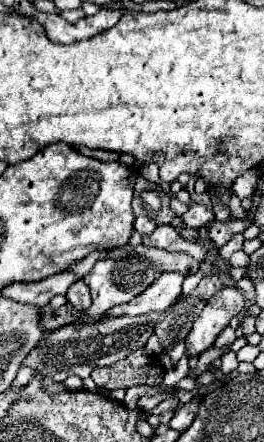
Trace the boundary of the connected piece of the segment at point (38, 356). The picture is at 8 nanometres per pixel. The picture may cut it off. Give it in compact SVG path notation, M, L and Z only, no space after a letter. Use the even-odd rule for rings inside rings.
M161 312L145 314L145 316L121 316L121 318L99 320L79 326L73 324L63 326L59 330L53 330L47 338L39 340L39 344L25 356L23 366L29 366L31 370L47 378L53 378L55 382L63 382L71 374L79 378L89 378L93 368L109 366L117 360L123 360L133 350L145 346L149 336L153 334L153 326L159 320L161 320Z

